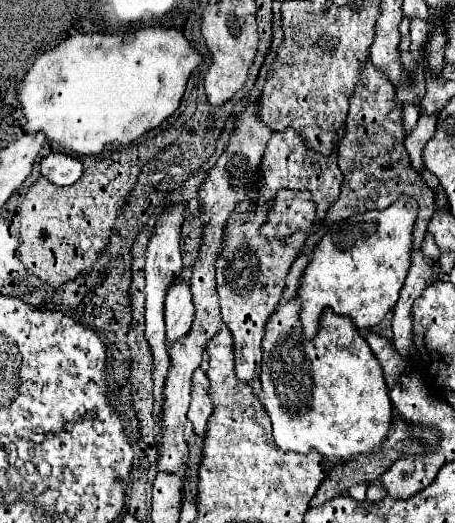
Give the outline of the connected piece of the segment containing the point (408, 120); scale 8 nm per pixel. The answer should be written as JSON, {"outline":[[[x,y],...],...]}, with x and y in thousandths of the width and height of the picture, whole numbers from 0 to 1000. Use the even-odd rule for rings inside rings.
{"outline":[[[886,197],[886,250],[890,250],[890,258],[903,254],[916,228],[921,228],[921,205],[908,197]]]}

